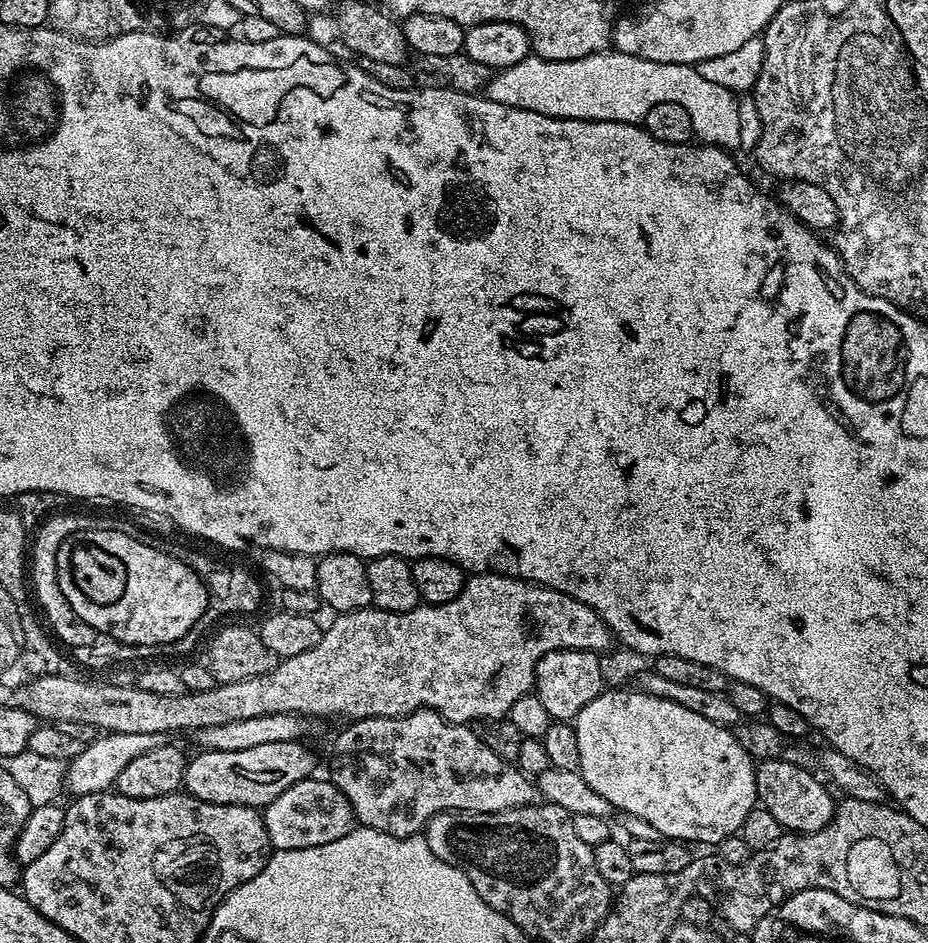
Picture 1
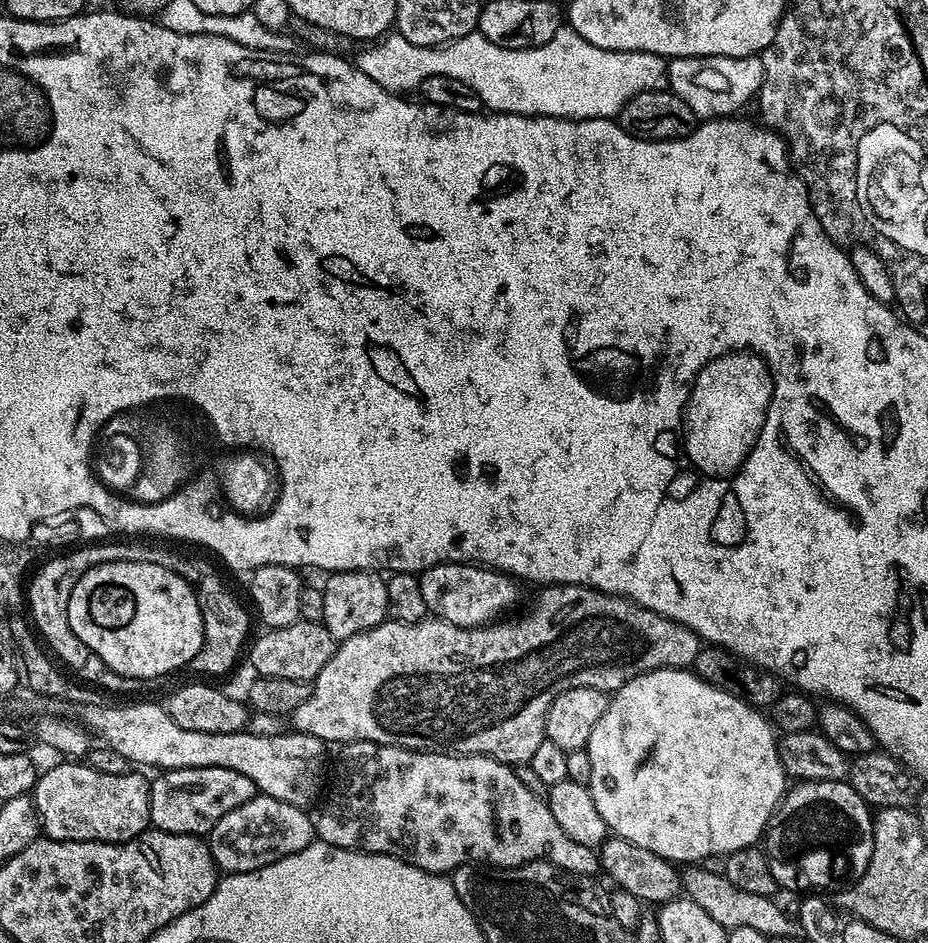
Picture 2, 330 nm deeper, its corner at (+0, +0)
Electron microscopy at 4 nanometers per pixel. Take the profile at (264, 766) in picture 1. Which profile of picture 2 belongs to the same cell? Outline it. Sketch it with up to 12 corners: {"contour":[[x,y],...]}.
{"contour":[[222,766],[151,781],[155,831],[207,837],[258,794]]}

